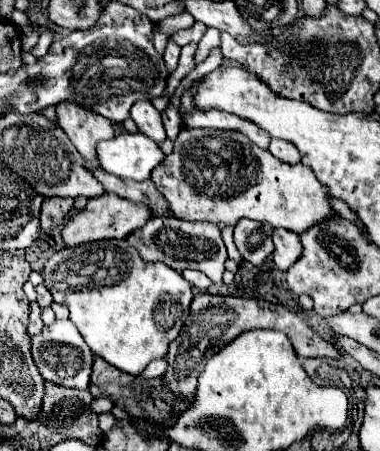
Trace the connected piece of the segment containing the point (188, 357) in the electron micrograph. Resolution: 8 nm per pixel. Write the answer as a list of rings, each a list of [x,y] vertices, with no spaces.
[[[204,293],[194,297],[188,321],[184,323],[180,335],[172,341],[168,349],[168,369],[164,373],[164,381],[168,383],[170,391],[174,391],[178,397],[192,399],[196,395],[198,375],[204,369],[206,359],[212,357],[222,345],[230,343],[240,333],[250,329],[274,329],[286,333],[300,357],[330,357],[336,361],[340,359],[338,349],[330,341],[322,339],[312,327],[308,327],[296,313],[288,311],[284,305],[246,297],[222,297]]]

